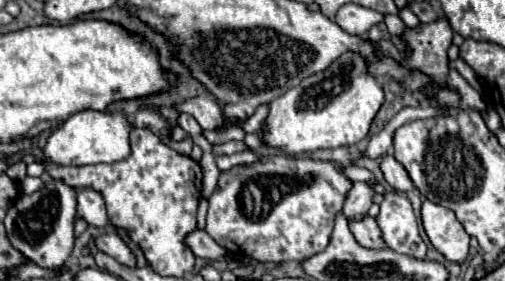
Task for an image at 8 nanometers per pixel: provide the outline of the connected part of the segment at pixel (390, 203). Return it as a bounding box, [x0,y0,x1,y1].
[376,192,426,260]

